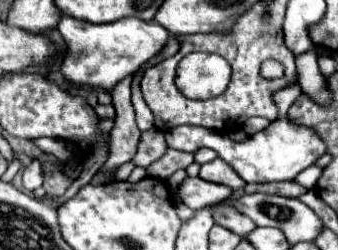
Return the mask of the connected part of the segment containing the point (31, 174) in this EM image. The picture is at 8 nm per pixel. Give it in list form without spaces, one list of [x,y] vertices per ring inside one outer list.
[[[32,158],[30,166],[24,168],[24,174],[22,174],[22,184],[28,192],[36,190],[42,186],[42,168],[40,168],[40,160],[38,158]]]

